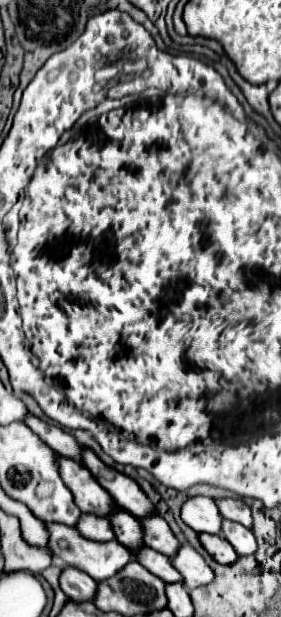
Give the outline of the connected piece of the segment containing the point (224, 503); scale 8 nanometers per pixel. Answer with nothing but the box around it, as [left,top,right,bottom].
[216,499,252,527]

